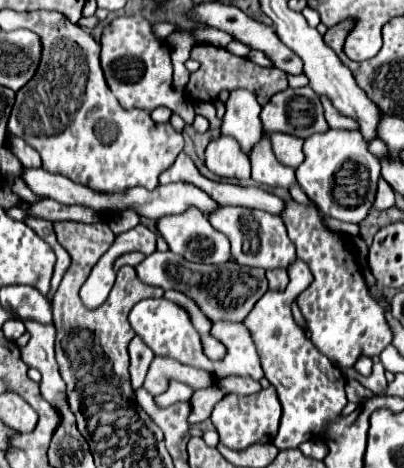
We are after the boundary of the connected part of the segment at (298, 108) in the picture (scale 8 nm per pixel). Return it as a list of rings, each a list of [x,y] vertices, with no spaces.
[[[311,86],[287,88],[273,94],[261,110],[265,132],[285,132],[299,138],[309,138],[315,132],[327,130],[323,106]]]

